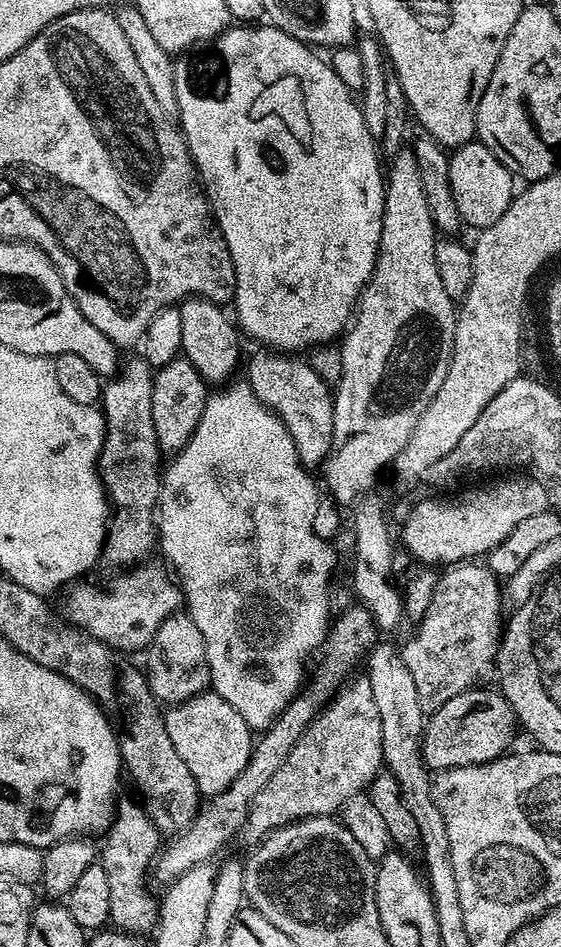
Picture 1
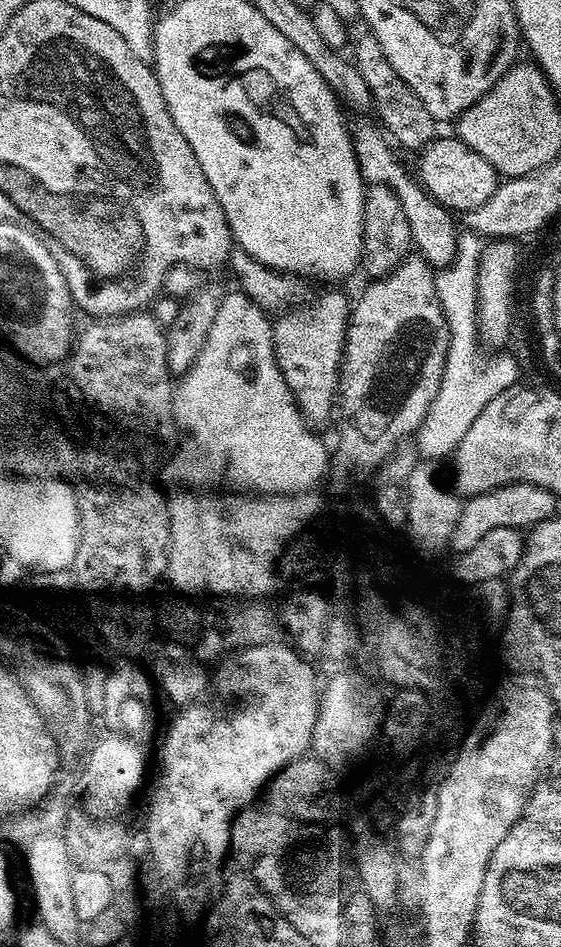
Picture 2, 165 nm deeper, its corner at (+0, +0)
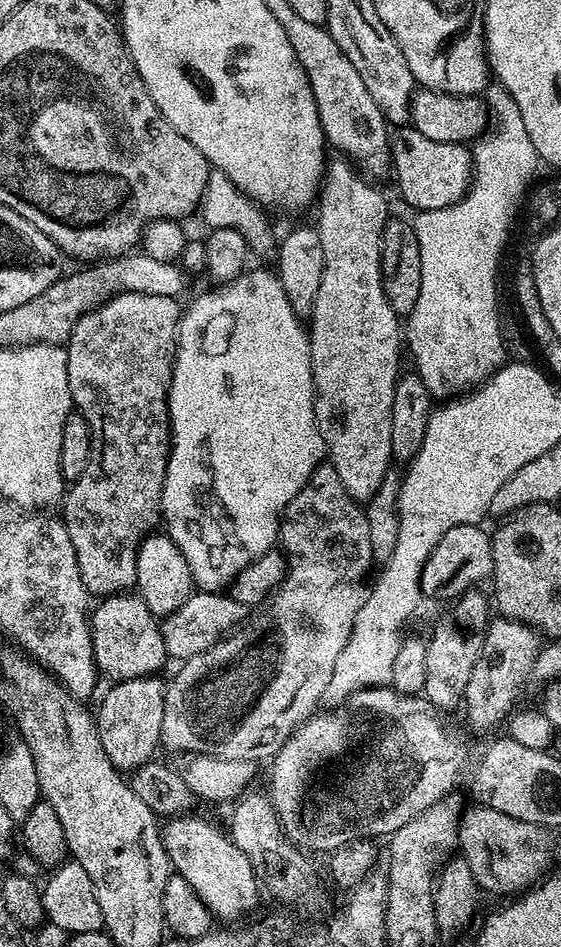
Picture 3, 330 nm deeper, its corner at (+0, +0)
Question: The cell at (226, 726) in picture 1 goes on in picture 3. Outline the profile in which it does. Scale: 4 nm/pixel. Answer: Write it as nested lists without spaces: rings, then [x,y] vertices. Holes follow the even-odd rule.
[[[117,594],[105,596],[100,604],[91,609],[92,656],[96,660],[97,673],[109,676],[116,682],[151,676],[159,673],[160,663],[169,659],[162,642],[158,617],[148,609],[139,594]]]

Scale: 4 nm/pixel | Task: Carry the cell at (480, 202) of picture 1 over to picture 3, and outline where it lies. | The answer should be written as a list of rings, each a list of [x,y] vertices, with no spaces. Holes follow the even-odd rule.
[[[400,126],[391,133],[392,172],[396,176],[396,184],[400,187],[400,196],[413,210],[432,211],[459,202],[468,193],[468,186],[472,181],[472,154],[464,144],[450,142],[430,142],[426,134],[417,128]]]

